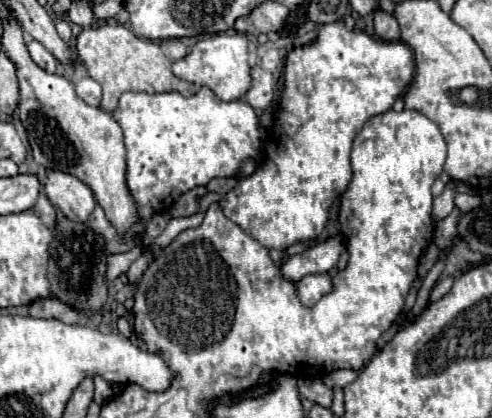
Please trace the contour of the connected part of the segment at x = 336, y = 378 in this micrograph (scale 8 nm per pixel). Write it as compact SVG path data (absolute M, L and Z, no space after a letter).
M338 369L322 376L322 383L326 387L346 387L350 385L354 379L358 377L358 373L354 373L352 369Z

